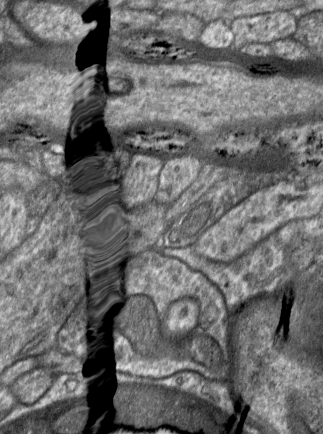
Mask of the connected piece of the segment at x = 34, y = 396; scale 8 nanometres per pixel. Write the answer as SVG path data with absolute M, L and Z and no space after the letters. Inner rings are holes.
M38 366L17 378L11 390L19 403L34 403L51 387L54 377L45 368Z

